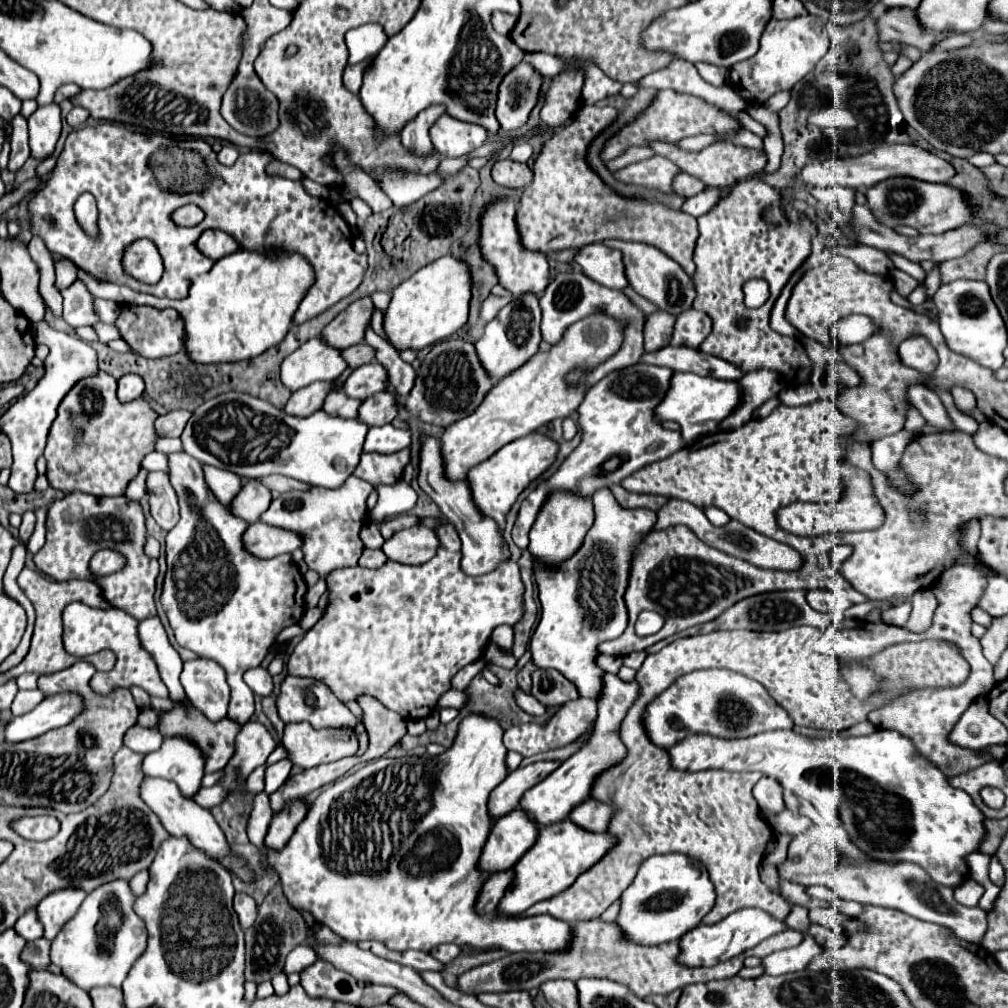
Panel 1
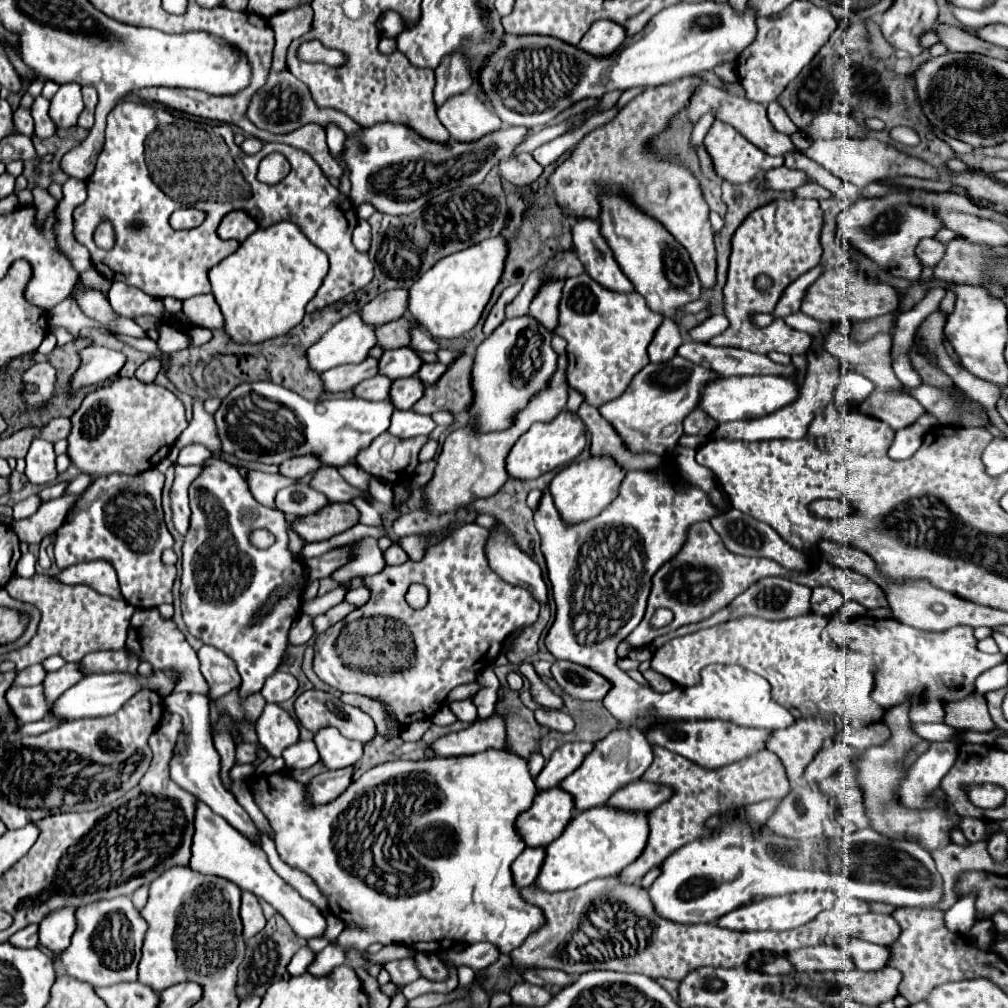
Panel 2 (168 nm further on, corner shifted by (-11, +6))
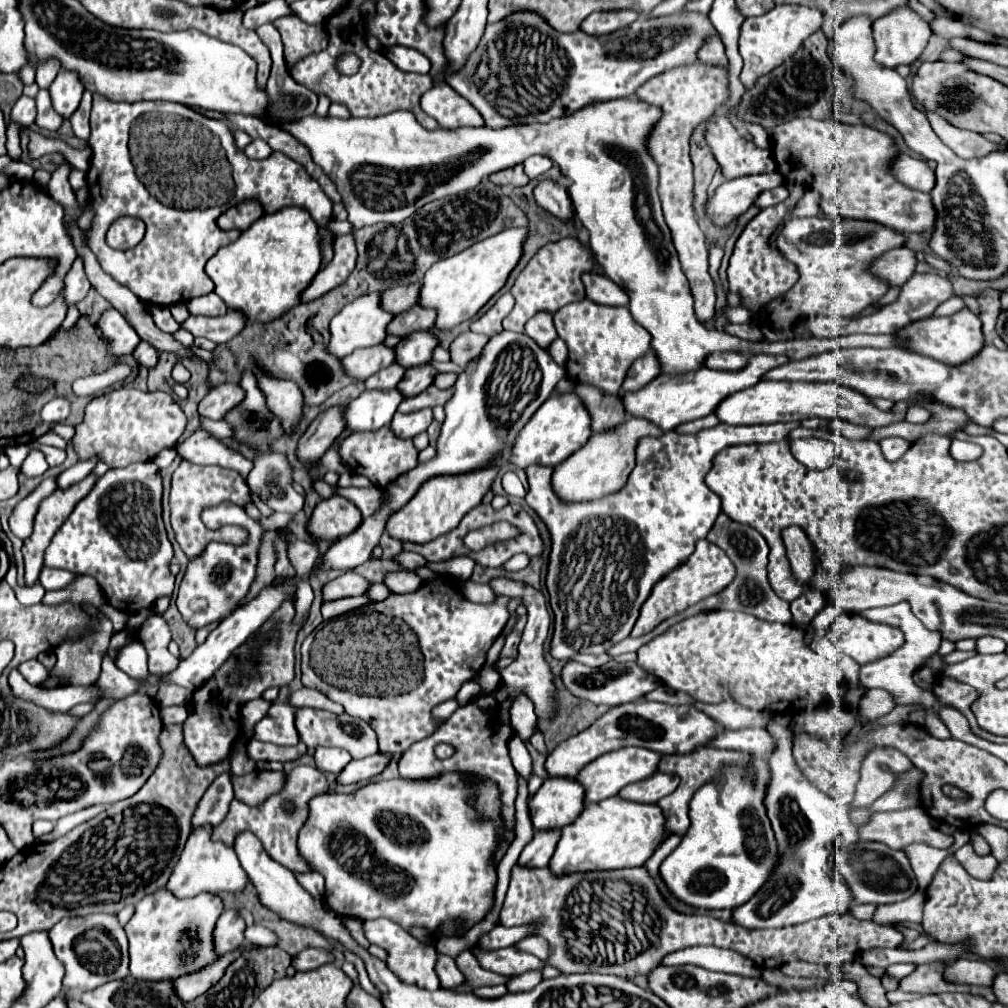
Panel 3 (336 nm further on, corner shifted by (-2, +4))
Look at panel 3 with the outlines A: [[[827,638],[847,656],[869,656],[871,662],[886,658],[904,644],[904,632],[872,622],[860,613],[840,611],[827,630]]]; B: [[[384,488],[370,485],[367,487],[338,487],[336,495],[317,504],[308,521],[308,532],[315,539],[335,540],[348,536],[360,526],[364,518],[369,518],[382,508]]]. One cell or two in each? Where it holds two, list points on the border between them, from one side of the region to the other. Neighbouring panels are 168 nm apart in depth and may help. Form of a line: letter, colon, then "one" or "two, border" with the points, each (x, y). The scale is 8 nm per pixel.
A: one
B: two, border (336, 495), (338, 494), (348, 499), (364, 517)

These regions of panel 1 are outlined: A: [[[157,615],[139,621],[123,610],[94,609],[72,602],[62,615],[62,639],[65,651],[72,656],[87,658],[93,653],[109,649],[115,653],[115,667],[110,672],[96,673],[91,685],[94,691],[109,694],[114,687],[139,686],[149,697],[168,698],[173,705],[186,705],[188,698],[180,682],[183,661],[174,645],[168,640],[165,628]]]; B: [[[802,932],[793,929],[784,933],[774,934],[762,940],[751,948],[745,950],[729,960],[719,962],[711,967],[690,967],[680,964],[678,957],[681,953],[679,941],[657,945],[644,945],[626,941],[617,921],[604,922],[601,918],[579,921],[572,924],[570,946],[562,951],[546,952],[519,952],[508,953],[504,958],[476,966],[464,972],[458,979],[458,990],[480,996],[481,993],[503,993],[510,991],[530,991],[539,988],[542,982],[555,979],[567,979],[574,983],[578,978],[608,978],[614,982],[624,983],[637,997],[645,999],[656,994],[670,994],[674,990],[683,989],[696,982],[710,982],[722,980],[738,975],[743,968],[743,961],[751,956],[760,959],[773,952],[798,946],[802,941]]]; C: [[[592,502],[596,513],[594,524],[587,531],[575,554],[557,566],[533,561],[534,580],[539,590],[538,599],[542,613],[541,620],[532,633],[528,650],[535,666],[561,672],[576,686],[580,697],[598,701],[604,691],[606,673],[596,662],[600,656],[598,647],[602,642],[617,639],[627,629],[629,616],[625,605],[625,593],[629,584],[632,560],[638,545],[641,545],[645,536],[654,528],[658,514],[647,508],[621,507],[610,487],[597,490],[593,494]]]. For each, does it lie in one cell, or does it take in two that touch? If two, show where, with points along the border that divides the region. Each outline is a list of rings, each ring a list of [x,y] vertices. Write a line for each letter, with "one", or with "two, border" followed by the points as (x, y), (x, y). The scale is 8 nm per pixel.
A: two, border (140, 621), (137, 627), (139, 641), (154, 660), (169, 696)
B: one
C: one

